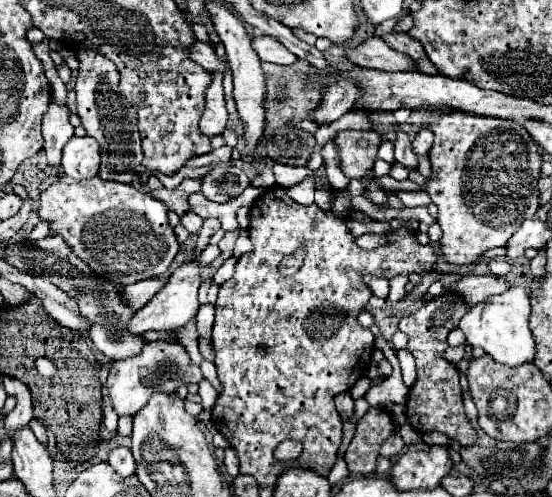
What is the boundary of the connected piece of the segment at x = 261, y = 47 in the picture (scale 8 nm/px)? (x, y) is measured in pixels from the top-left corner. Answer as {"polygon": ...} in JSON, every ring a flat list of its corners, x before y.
{"polygon":[[255,36,253,42,251,42,251,46,253,46,253,50,257,52,257,56,263,62,271,62,271,64,293,64,297,60,295,56,291,56,291,52,281,42,277,42,271,36]]}

